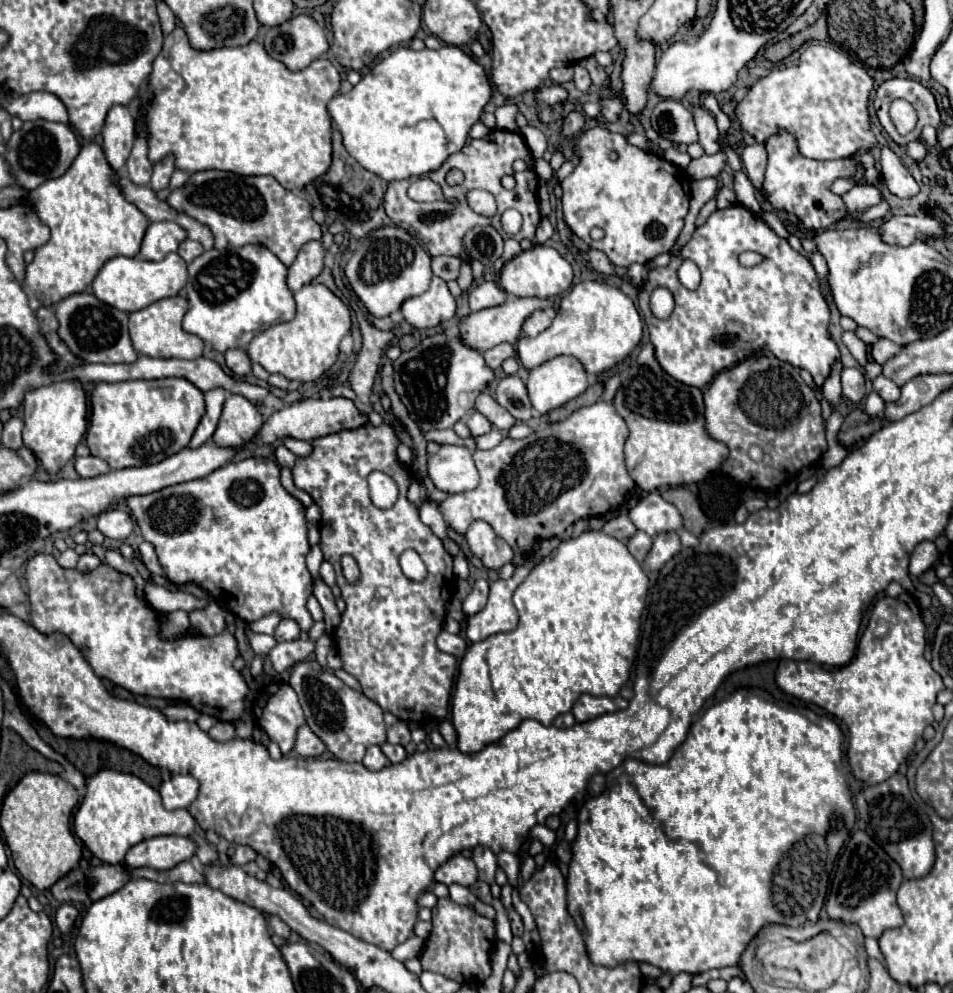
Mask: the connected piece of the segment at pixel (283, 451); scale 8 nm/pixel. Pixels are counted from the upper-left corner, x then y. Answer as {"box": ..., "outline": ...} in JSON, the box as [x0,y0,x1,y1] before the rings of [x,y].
{"box":[276,446,296,468],"outline":[[[278,446],[278,448],[276,448],[276,460],[278,460],[280,466],[284,466],[284,468],[292,468],[296,456],[294,456],[286,446]]]}

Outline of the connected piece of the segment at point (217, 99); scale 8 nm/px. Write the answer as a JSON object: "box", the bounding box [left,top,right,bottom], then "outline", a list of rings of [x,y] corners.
{"box":[136,28,340,190],"outline":[[[176,28],[172,34],[168,34],[164,38],[164,48],[162,52],[156,56],[154,60],[154,70],[150,74],[148,80],[148,88],[152,88],[152,92],[156,92],[156,100],[152,100],[152,104],[148,104],[148,112],[144,112],[142,122],[136,124],[136,132],[146,132],[148,136],[148,160],[154,164],[158,160],[162,160],[168,154],[174,154],[176,158],[176,168],[192,174],[192,172],[200,172],[200,170],[226,170],[226,172],[234,172],[240,176],[260,176],[260,174],[268,174],[274,176],[284,188],[294,190],[294,188],[304,188],[308,182],[312,182],[314,178],[322,176],[332,162],[332,140],[330,140],[330,130],[332,130],[332,122],[326,110],[326,104],[338,94],[340,88],[340,74],[334,68],[334,64],[326,58],[318,58],[314,60],[308,68],[300,70],[300,72],[290,72],[282,62],[270,58],[266,54],[266,50],[258,44],[258,42],[250,42],[246,46],[238,46],[238,48],[218,48],[218,50],[208,50],[208,52],[200,52],[194,50],[188,44],[188,36],[182,28]]]}

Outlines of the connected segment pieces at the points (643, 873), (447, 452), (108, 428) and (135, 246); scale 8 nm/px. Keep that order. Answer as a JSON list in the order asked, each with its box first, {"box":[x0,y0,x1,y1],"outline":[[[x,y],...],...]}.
[{"box":[568,688,856,974],"outline":[[[740,688],[728,700],[708,708],[704,716],[690,726],[688,738],[676,748],[666,764],[646,764],[628,758],[606,774],[608,788],[600,796],[588,800],[578,814],[578,836],[572,844],[568,874],[568,912],[584,934],[590,960],[600,966],[616,966],[628,960],[648,962],[666,974],[698,974],[712,968],[736,966],[748,942],[766,924],[800,926],[808,920],[818,920],[828,896],[828,876],[846,838],[856,828],[856,808],[842,770],[842,740],[842,730],[832,718],[824,716],[824,722],[814,724],[804,714],[786,710],[768,700],[764,690]]]},{"box":[428,446,478,494],"outline":[[[440,446],[440,450],[428,458],[428,476],[434,486],[446,494],[458,494],[474,490],[478,486],[478,470],[474,466],[470,450],[464,446]]]},{"box":[86,378,204,470],"outline":[[[164,378],[164,380],[128,380],[98,384],[90,394],[90,426],[86,432],[86,446],[90,454],[104,460],[110,470],[146,466],[162,462],[164,458],[180,452],[188,446],[200,418],[204,416],[204,394],[184,378]]]},{"box":[22,142,148,310],"outline":[[[86,142],[64,176],[46,180],[30,192],[30,206],[50,228],[50,240],[36,250],[22,282],[32,310],[42,304],[54,306],[70,294],[88,290],[96,272],[112,256],[138,256],[148,218],[122,196],[114,174],[102,148],[96,142]]]}]

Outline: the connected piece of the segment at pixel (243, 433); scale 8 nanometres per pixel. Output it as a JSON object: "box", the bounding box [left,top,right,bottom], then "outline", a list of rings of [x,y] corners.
{"box":[212,394,263,448],"outline":[[[232,394],[224,402],[218,428],[212,436],[218,446],[244,448],[254,440],[263,424],[258,408],[240,394]]]}

